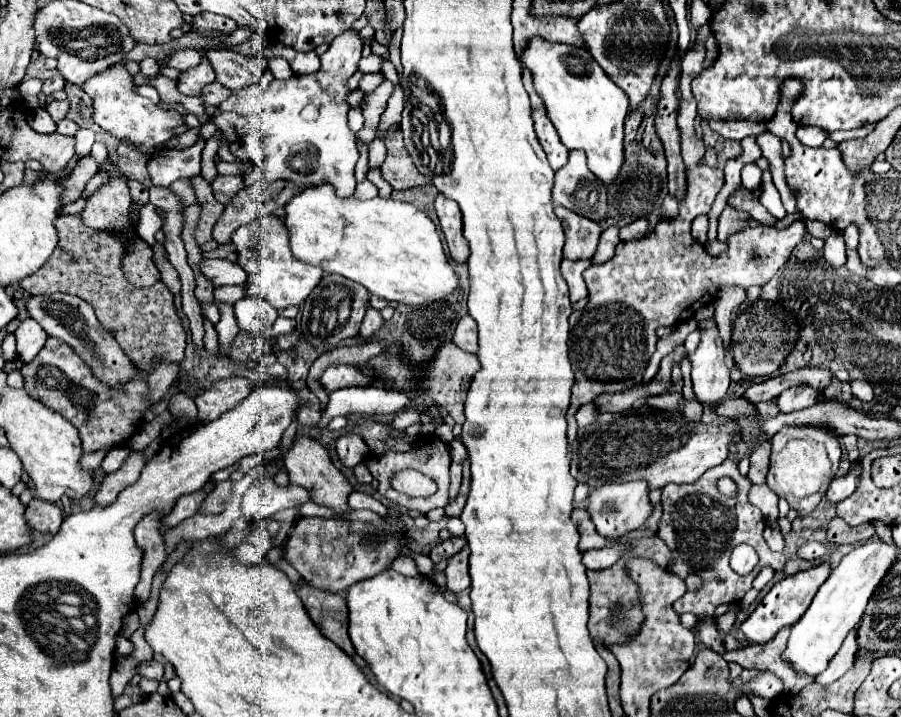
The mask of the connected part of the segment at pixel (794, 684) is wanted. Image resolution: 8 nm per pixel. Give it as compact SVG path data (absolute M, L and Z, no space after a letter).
M782 629L772 641L764 645L750 645L738 651L728 651L726 661L728 663L738 663L740 667L746 669L758 669L758 671L770 671L784 683L784 693L796 695L800 693L810 679L796 679L796 673L780 661L780 653L784 651L784 641L788 639L788 629Z

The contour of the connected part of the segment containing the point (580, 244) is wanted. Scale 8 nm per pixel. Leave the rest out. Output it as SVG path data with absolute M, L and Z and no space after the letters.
M560 205L554 207L556 215L560 217L564 231L566 231L566 245L564 245L564 259L590 259L596 253L598 239L602 233L602 225L596 221L588 221L574 211L568 211Z

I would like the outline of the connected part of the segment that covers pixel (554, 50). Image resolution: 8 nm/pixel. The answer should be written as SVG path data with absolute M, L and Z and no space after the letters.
M532 41L532 45L528 45L528 49L522 55L522 63L532 71L536 91L544 99L548 117L554 123L562 143L568 149L582 149L588 157L590 171L606 185L612 185L618 179L622 163L624 163L624 143L622 141L624 141L624 119L628 115L626 93L600 69L600 65L592 59L592 55L580 47L548 43L548 41Z

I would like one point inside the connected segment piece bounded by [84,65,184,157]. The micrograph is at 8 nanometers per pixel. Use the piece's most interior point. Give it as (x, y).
(117, 109)

